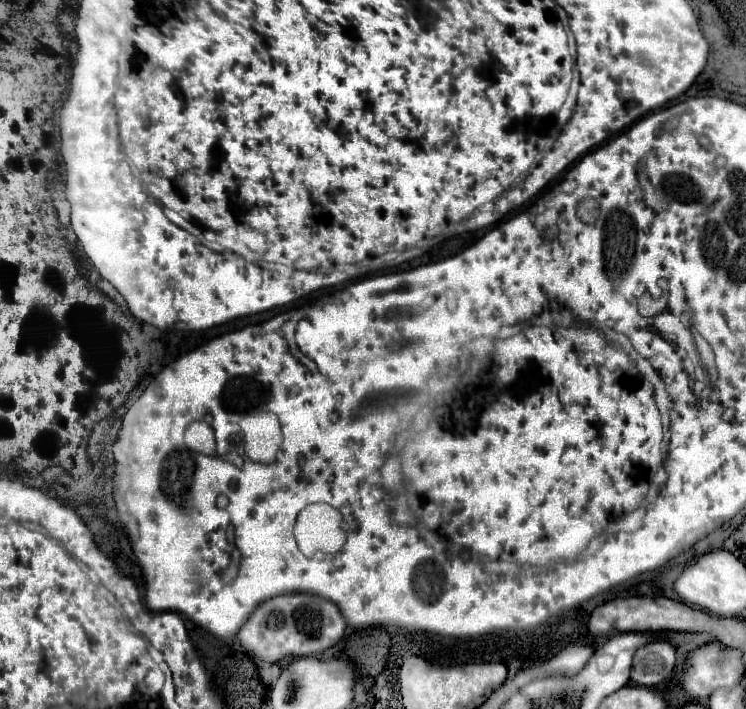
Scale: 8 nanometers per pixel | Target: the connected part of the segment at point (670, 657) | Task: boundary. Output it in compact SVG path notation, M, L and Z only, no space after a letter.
M667 641L641 647L633 657L631 681L637 685L659 685L673 675L675 659L675 649Z

